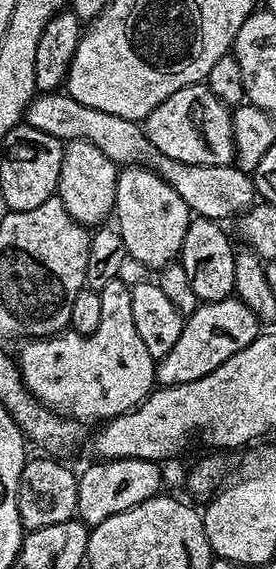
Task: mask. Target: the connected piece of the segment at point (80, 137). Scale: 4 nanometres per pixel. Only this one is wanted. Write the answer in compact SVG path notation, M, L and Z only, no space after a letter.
M65 91L38 92L25 108L23 121L24 124L35 127L35 131L47 131L47 135L55 135L55 139L63 143L71 141L93 143L119 167L144 164L154 168L165 182L179 192L179 197L187 203L190 212L196 216L223 221L225 217L232 218L245 212L254 204L257 197L252 176L236 165L191 164L169 159L146 139L144 128L138 122L87 107Z

